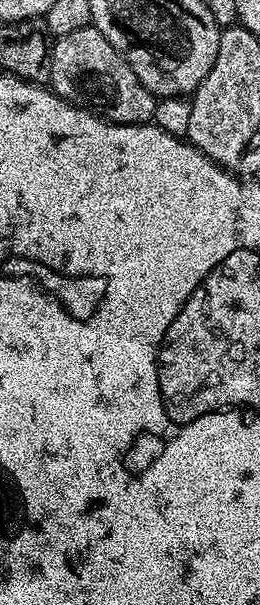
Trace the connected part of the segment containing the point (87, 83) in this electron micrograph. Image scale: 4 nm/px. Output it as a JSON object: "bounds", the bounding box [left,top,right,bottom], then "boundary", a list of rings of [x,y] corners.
{"bounds":[50,24,158,125],"boundary":[[[90,24],[78,31],[70,31],[70,35],[55,38],[51,47],[50,88],[61,99],[80,109],[88,109],[97,117],[103,117],[114,125],[146,125],[152,121],[158,98],[146,91],[146,87],[142,87],[130,63],[126,63],[126,59],[112,46],[110,39],[106,39],[106,35],[102,35],[102,31],[98,31],[95,25]]]}

